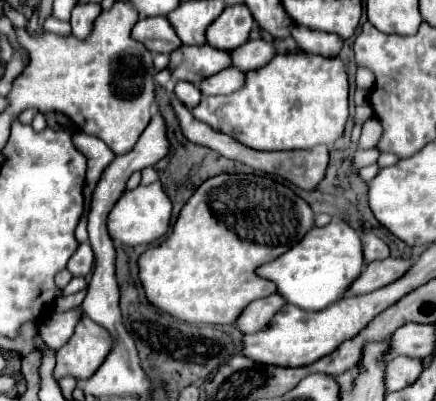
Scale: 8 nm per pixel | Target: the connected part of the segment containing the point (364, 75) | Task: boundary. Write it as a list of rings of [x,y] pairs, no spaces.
[[[360,67],[356,72],[356,86],[358,88],[370,89],[374,84],[374,76],[369,69]]]

